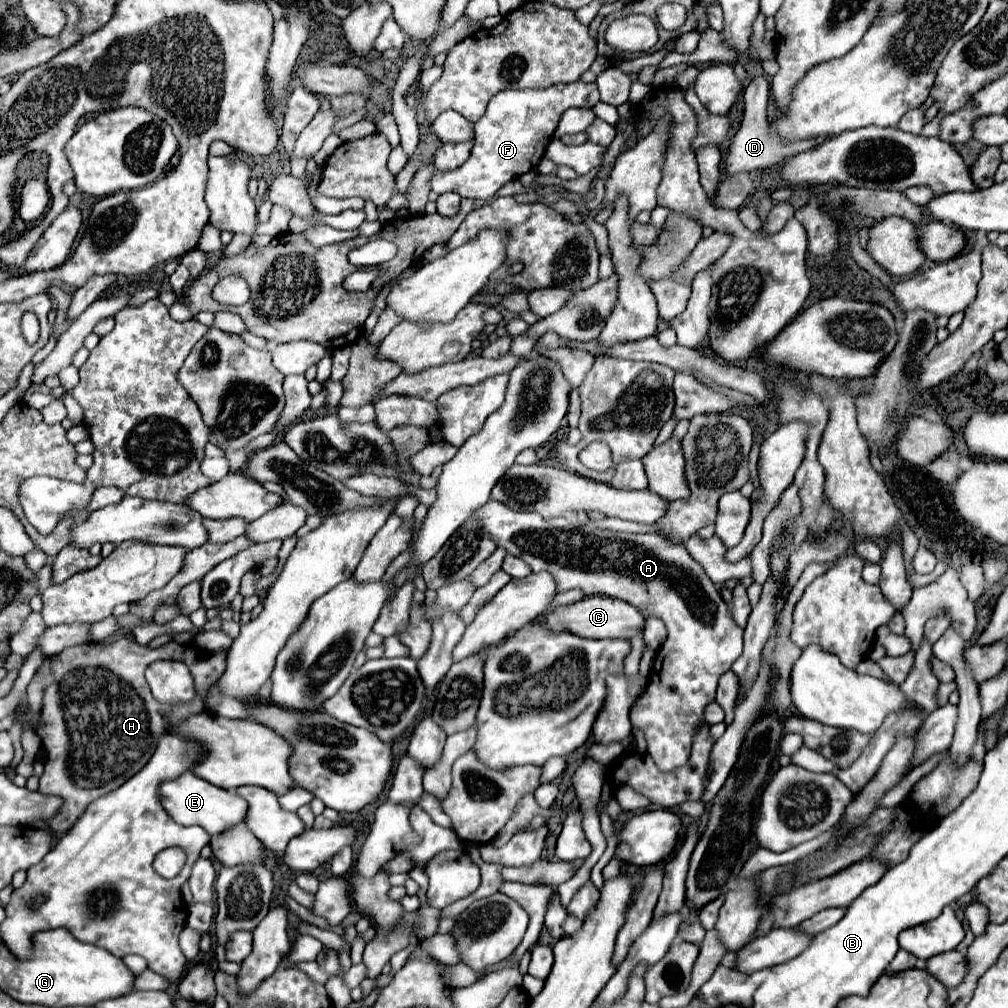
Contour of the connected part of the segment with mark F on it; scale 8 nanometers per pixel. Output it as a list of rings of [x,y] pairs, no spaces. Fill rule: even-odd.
[[[575,81],[569,85],[557,83],[545,89],[513,89],[497,93],[487,107],[487,113],[475,123],[475,145],[469,159],[455,171],[435,171],[431,179],[431,191],[455,192],[471,199],[491,199],[505,183],[537,169],[543,159],[563,111],[571,107],[591,109],[599,101],[597,85]]]

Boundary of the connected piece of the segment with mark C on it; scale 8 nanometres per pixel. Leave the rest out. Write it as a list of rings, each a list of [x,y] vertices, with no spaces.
[[[585,597],[573,605],[567,607],[559,607],[555,609],[549,619],[547,619],[551,629],[567,629],[573,631],[579,637],[587,637],[587,639],[633,639],[635,635],[639,635],[645,627],[645,617],[641,615],[641,611],[633,605],[629,605],[623,599],[615,599],[615,597]]]

